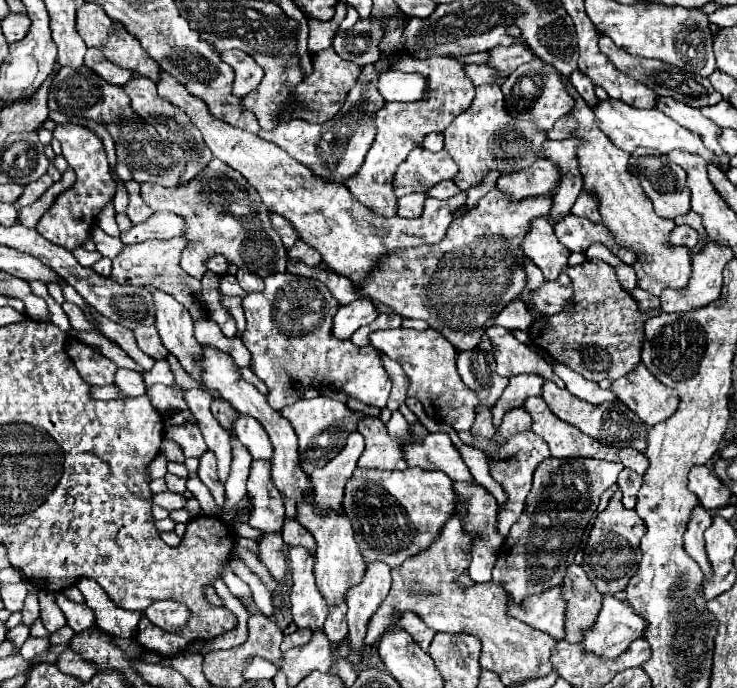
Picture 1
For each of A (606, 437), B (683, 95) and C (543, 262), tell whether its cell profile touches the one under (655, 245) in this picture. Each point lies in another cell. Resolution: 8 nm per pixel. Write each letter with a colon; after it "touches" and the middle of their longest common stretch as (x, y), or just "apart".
A: apart
B: apart
C: apart

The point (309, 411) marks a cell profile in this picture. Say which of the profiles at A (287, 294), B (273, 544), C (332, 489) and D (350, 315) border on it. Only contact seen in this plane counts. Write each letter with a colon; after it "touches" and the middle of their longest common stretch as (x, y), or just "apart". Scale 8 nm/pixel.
A: touches (290, 404)
B: apart
C: touches (335, 456)
D: apart

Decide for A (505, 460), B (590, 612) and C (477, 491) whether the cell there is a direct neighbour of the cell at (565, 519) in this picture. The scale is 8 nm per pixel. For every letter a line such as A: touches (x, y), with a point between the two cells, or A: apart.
A: touches (527, 496)
B: touches (566, 571)
C: touches (496, 558)

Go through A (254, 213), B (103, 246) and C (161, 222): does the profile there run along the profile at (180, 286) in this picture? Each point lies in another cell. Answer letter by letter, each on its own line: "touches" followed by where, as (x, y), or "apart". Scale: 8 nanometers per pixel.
A: touches (181, 258)
B: touches (119, 253)
C: touches (154, 239)

